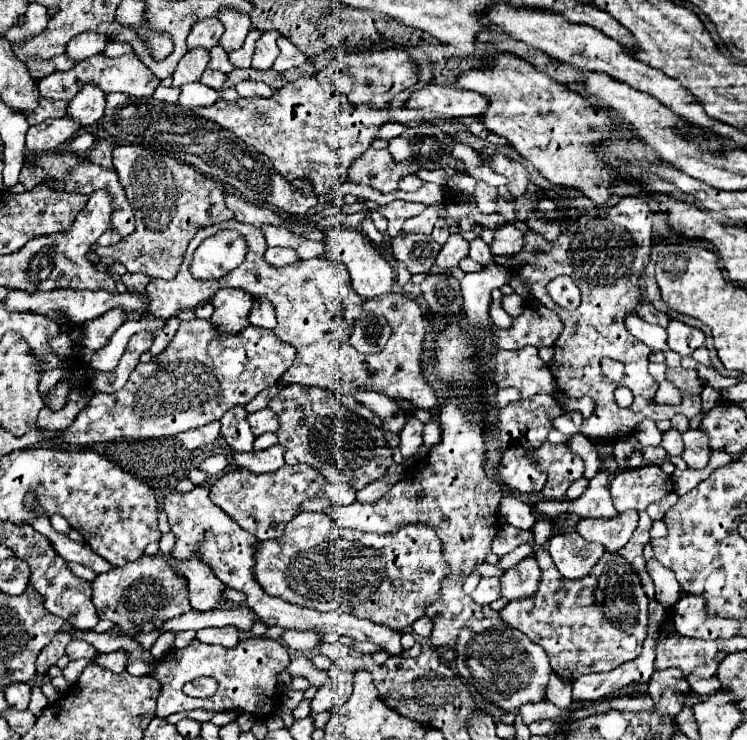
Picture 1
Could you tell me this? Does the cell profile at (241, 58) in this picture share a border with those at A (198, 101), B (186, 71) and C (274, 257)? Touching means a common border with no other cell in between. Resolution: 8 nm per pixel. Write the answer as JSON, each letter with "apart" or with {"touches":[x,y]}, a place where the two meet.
{"A":"apart","B":"apart","C":"apart"}

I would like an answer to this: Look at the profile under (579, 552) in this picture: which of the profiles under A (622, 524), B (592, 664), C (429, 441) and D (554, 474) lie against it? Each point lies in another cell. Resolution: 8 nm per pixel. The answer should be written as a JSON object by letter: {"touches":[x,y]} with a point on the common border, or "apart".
{"A":{"touches":[591,541]},"B":{"touches":[562,574]},"C":"apart","D":"apart"}

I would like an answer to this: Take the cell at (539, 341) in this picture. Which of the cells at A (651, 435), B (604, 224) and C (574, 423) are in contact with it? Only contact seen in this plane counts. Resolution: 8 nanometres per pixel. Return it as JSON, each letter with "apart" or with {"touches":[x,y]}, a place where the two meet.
{"A":"apart","B":{"touches":[555,314]},"C":"apart"}

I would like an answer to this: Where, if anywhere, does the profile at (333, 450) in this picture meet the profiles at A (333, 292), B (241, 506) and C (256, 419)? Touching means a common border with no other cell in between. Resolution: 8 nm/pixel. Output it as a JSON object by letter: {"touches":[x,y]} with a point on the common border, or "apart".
{"A":{"touches":[312,385]},"B":{"touches":[310,467]},"C":{"touches":[277,417]}}

